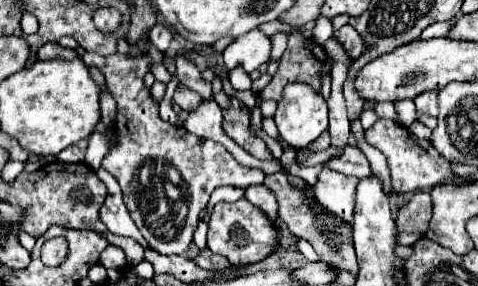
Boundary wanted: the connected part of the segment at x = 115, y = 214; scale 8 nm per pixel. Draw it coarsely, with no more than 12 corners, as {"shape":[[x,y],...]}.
{"shape":[[103,168],[97,176],[109,188],[101,220],[113,234],[133,236],[148,242],[125,210],[121,188]]}

